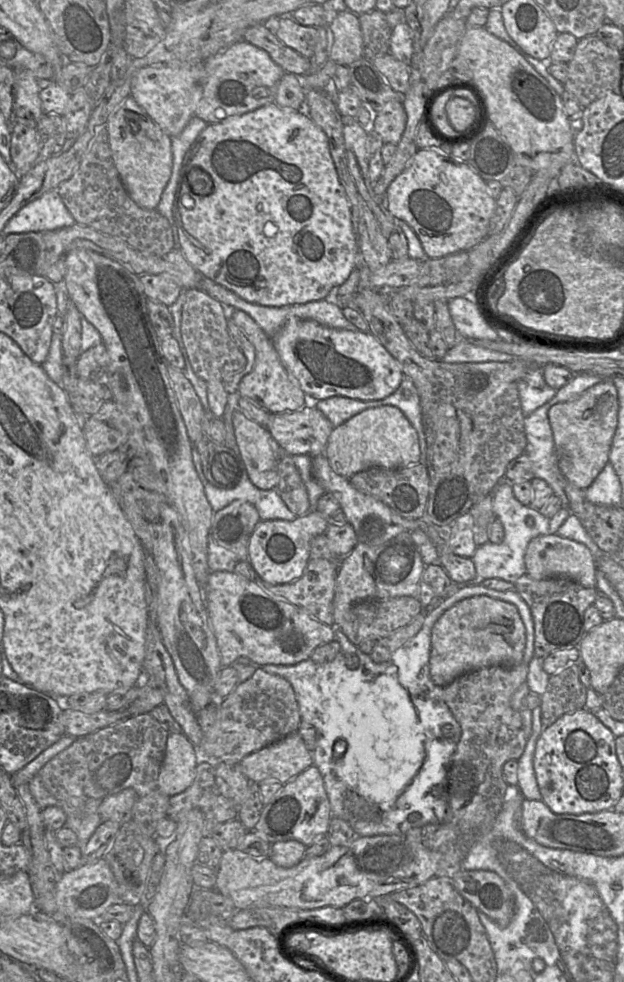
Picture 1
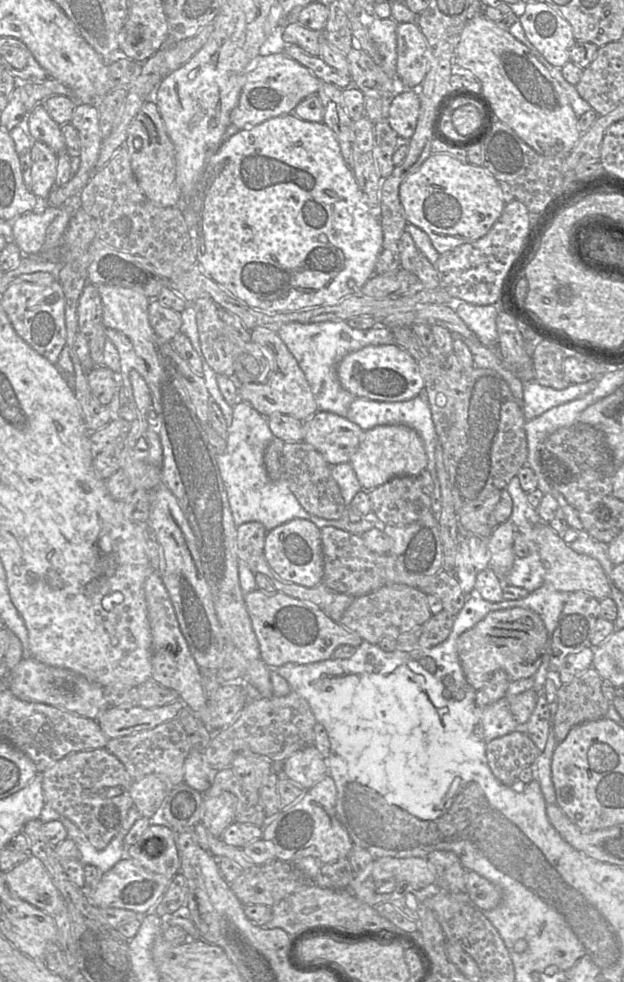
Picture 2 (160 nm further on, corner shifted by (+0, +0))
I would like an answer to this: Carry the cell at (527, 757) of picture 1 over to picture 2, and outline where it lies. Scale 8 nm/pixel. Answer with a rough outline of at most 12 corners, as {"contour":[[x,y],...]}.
{"contour":[[551,723],[545,749],[530,766],[546,804],[556,804],[551,759],[556,745]]}

